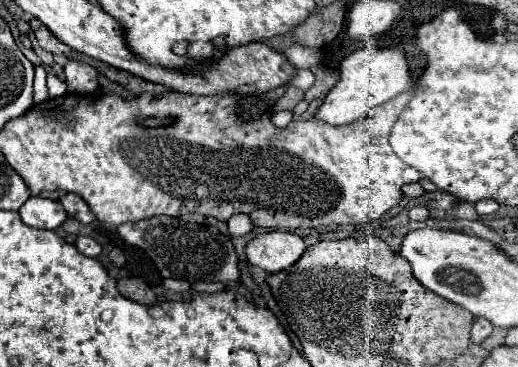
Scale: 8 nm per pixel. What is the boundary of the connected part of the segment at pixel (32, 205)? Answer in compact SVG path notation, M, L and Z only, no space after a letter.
M30 197L18 213L22 217L22 223L36 229L56 229L66 219L66 211L62 209L62 205L44 197Z

